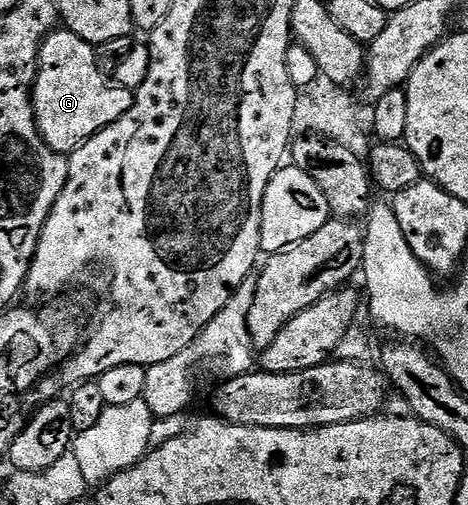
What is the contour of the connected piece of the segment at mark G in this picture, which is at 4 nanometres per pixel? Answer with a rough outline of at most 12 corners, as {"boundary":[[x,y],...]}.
{"boundary":[[56,29],[39,50],[39,135],[67,157],[135,100],[92,44]]}

